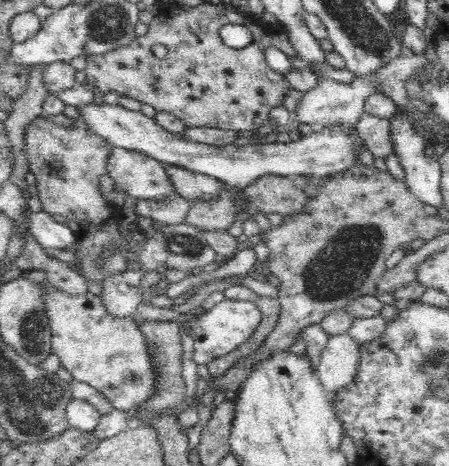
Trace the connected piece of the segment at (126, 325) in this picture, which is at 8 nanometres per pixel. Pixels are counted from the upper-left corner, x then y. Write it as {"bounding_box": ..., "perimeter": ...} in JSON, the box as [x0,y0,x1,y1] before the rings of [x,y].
{"bounding_box":[45,281,156,410],"perimeter":[[[45,281],[46,315],[51,328],[51,350],[73,380],[88,384],[102,393],[118,410],[131,410],[154,394],[156,371],[141,327],[132,317],[116,318],[108,314],[101,296],[88,292],[72,296]]]}

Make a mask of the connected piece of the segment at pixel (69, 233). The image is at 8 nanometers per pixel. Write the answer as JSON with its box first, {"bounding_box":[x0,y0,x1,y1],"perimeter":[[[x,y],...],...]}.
{"bounding_box":[28,210,75,251],"perimeter":[[[42,210],[34,212],[30,218],[28,229],[46,251],[66,249],[75,242],[74,232],[69,225],[54,221],[50,213]]]}

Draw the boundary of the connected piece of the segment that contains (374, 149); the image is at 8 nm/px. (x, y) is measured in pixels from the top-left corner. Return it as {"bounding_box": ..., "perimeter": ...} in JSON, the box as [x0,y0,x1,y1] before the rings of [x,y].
{"bounding_box":[354,112,393,158],"perimeter":[[[364,112],[354,125],[355,132],[364,140],[363,146],[376,158],[385,158],[393,152],[390,138],[390,119],[379,118]]]}

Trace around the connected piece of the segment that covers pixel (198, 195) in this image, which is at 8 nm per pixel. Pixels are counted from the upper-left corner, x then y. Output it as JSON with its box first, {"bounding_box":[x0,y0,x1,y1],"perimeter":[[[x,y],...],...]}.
{"bounding_box":[164,163,226,202],"perimeter":[[[165,163],[164,170],[171,180],[175,192],[190,202],[212,200],[226,187],[226,184],[221,180],[195,173],[176,165]]]}

